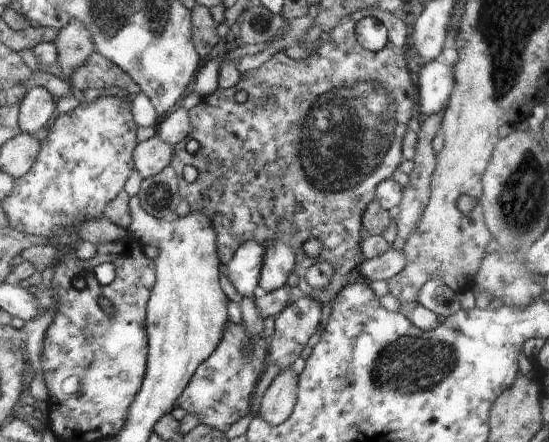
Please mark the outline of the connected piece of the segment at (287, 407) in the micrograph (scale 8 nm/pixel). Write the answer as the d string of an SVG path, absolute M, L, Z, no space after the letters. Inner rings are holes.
M289 366L273 379L261 398L258 414L272 426L281 425L293 413L298 392L298 377Z

